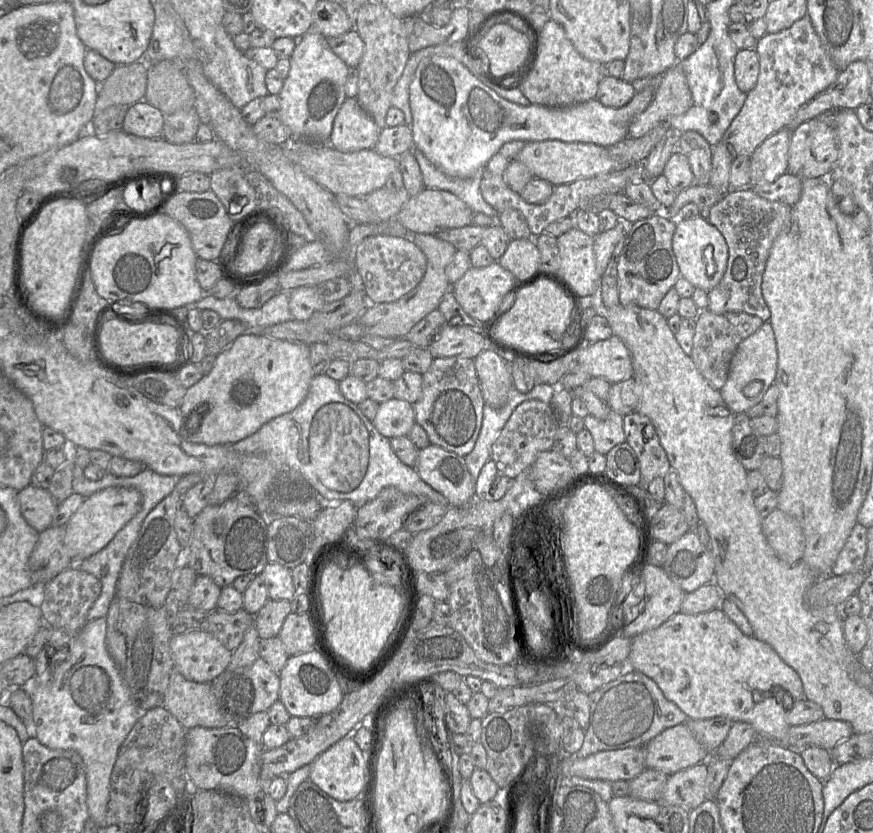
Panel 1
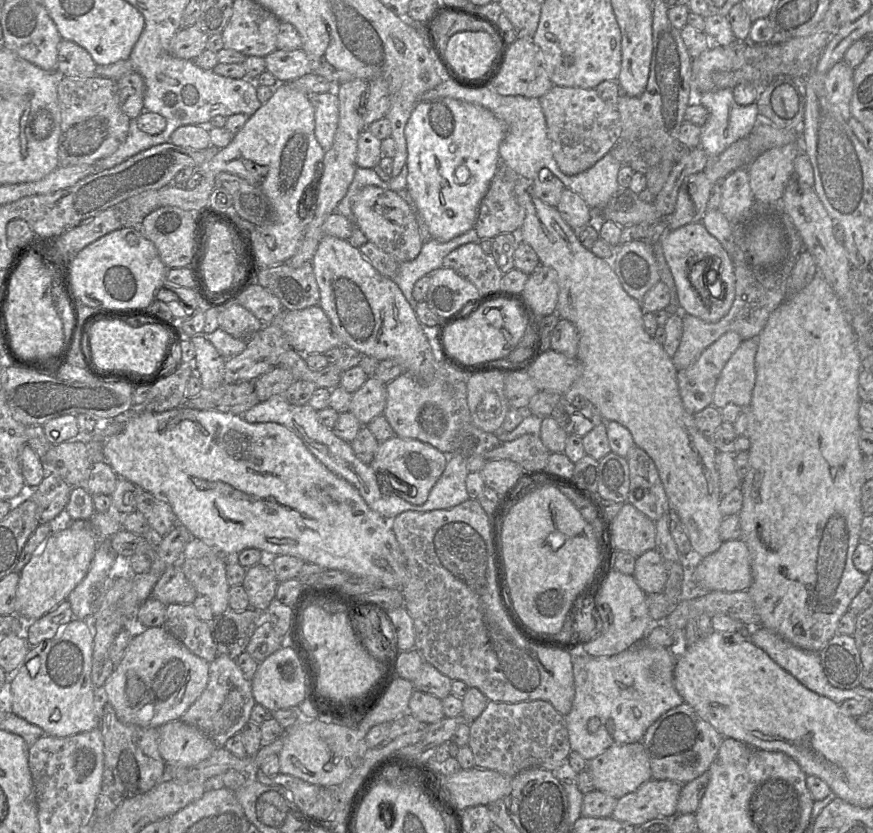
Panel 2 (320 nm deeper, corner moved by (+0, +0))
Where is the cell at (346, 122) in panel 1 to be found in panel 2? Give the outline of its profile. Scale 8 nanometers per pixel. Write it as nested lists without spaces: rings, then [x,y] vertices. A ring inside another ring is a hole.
[[[335,91],[309,94],[308,96],[315,111],[315,137],[325,151],[329,150],[338,125],[338,97]]]

